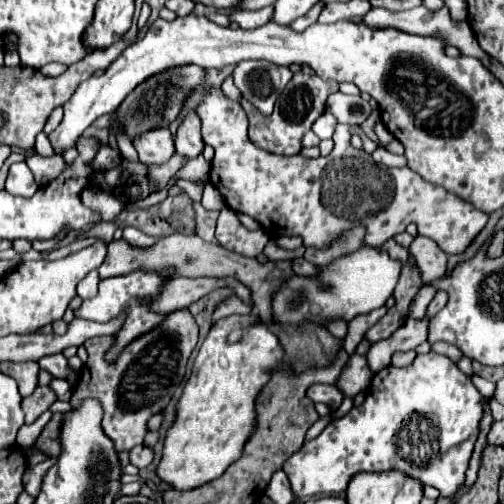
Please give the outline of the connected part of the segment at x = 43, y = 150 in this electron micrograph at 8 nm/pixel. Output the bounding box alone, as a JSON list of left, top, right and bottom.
[34,132,54,156]

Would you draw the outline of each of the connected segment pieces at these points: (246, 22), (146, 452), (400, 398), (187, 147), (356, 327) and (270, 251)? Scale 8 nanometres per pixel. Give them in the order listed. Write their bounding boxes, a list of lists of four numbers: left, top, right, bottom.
[[230,6,274,28],[130,444,154,468],[284,352,482,498],[176,112,204,158],[344,306,386,354],[263,239,305,261]]

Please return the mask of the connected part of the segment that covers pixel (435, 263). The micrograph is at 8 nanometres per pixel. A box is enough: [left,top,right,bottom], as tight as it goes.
[410,236,446,284]

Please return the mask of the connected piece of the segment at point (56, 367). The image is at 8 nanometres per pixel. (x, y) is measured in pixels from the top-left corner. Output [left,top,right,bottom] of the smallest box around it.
[38,354,78,384]

